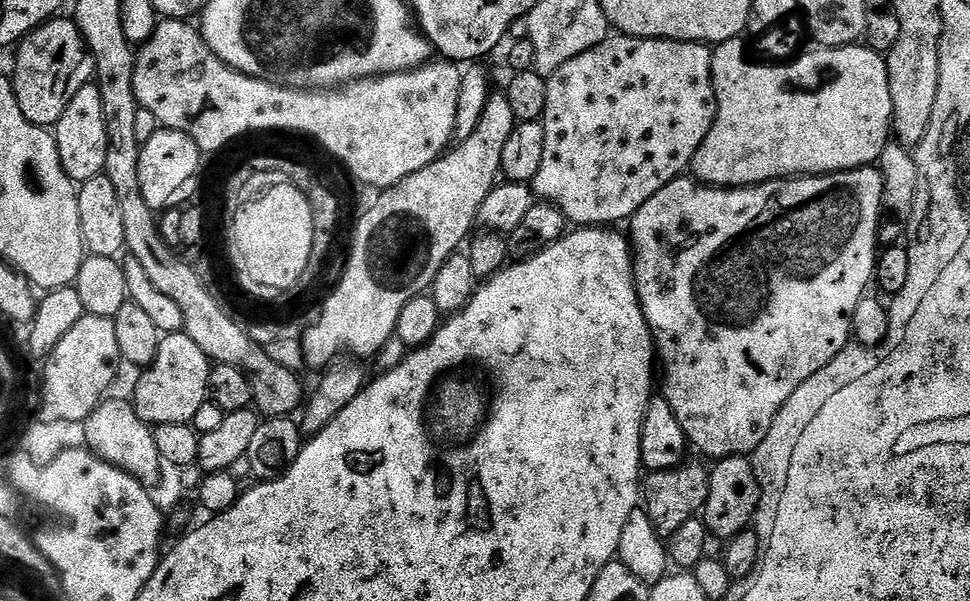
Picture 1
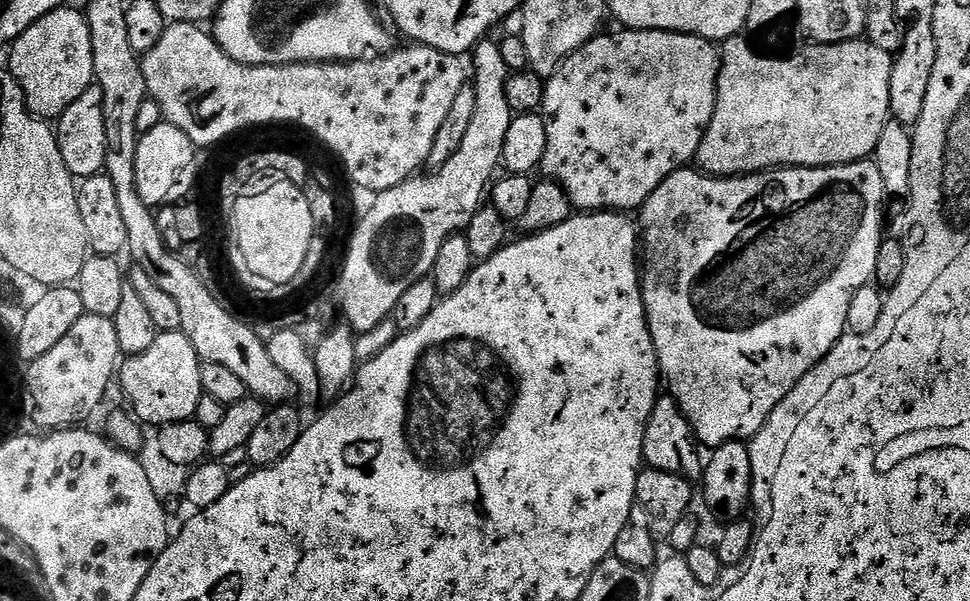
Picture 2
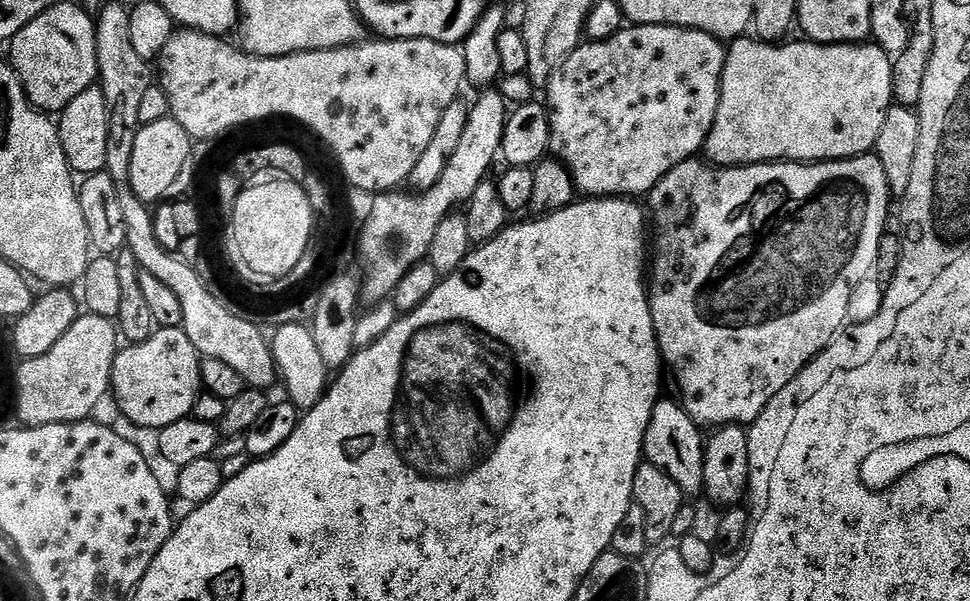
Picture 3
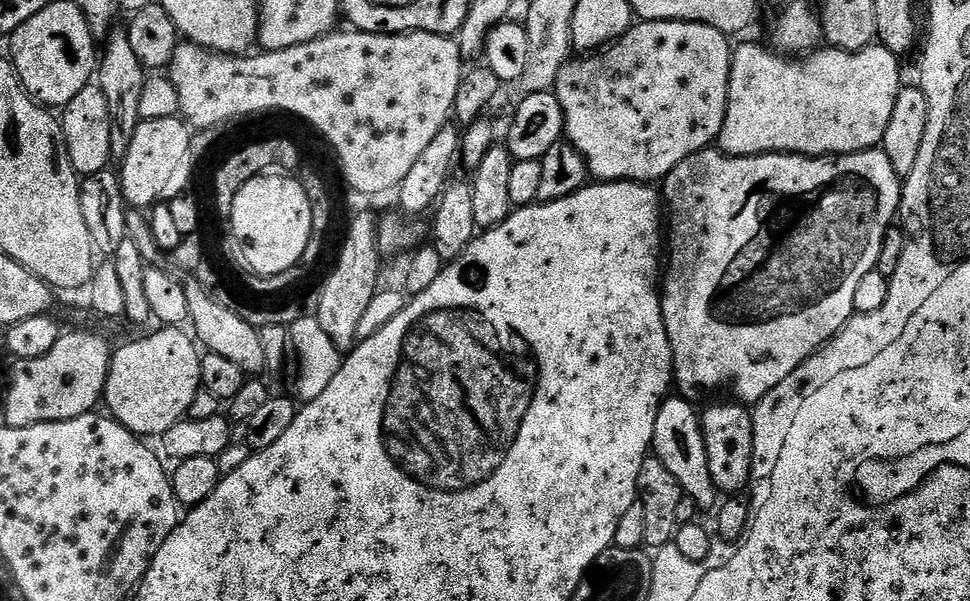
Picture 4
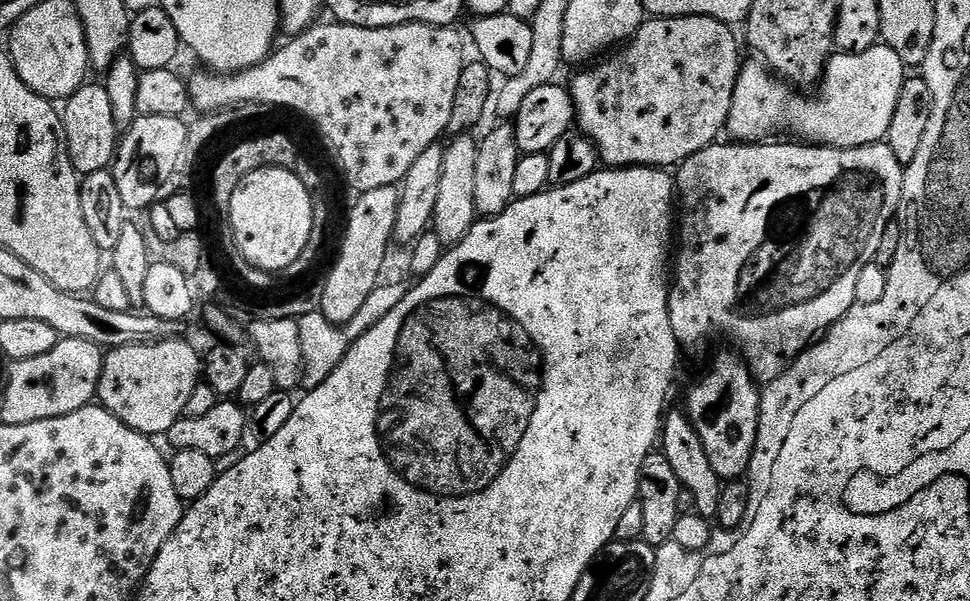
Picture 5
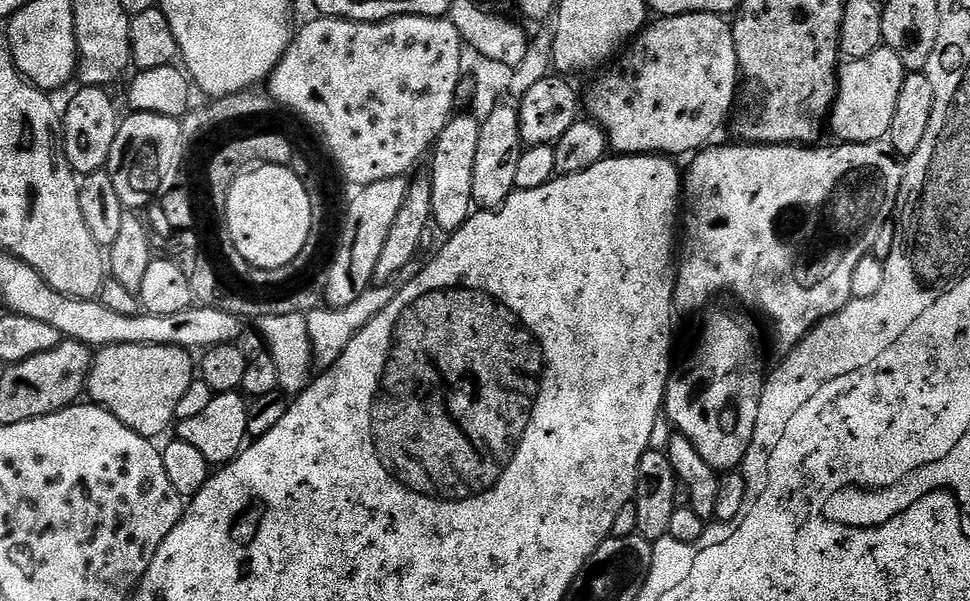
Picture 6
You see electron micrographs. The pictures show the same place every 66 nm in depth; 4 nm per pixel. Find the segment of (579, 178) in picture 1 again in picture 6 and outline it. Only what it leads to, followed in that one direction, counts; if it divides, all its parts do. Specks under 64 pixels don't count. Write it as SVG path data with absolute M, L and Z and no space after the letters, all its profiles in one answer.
M687 12L654 20L627 45L623 55L611 65L613 68L589 86L588 93L585 96L583 93L582 104L588 107L587 115L604 128L608 147L613 153L687 157L711 145L712 135L723 126L724 119L726 124L733 115L732 103L736 100L736 88L738 92L742 77L738 54L734 50L732 25L715 12Z

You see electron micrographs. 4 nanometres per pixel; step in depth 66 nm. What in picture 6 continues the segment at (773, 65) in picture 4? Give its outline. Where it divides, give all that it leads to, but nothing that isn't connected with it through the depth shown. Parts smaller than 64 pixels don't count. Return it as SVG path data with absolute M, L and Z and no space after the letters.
M883 46L866 58L847 61L838 72L836 103L830 113L830 132L837 136L835 139L845 144L869 144L884 140L890 130L890 122L894 122L894 106L898 106L898 90L902 90L905 75L898 54Z

